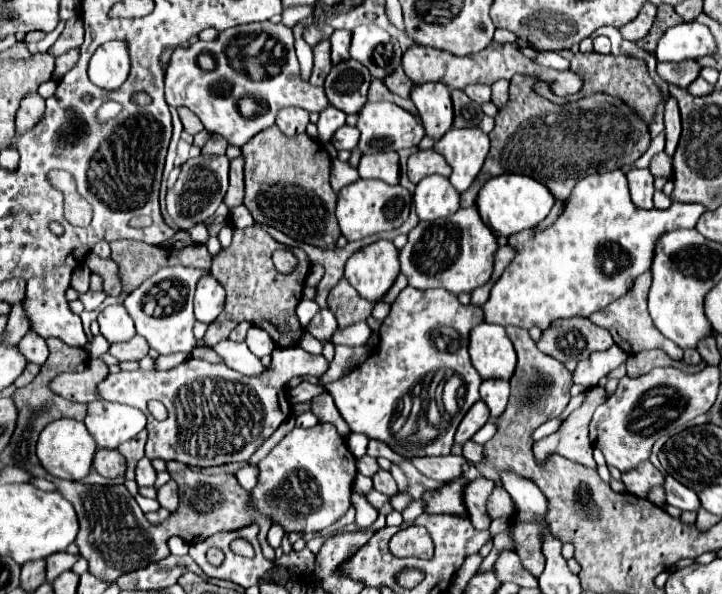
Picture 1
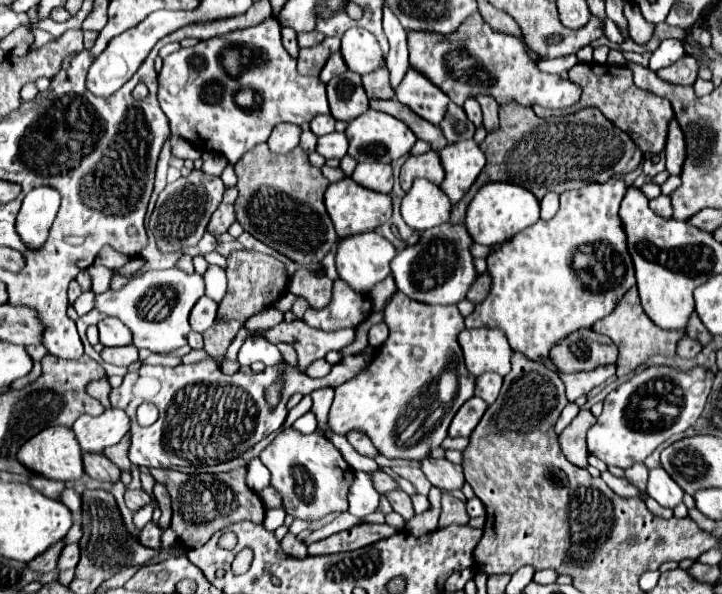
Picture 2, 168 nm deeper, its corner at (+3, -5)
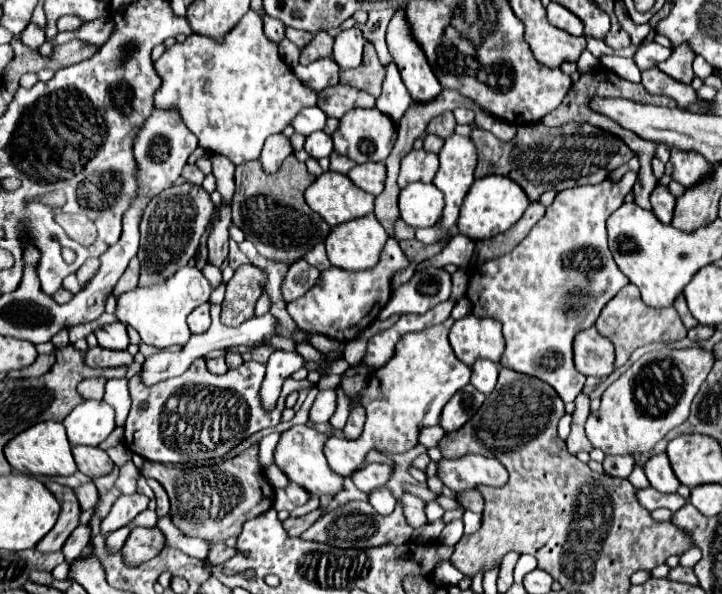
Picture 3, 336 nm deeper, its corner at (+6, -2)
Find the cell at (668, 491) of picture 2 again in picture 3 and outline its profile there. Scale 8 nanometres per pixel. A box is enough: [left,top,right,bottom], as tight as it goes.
[643,452,681,494]

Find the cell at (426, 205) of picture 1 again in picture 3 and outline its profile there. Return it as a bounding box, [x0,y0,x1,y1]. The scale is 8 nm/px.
[399,182,443,228]

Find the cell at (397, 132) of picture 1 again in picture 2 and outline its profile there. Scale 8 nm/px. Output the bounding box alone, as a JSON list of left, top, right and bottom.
[346,109,416,163]

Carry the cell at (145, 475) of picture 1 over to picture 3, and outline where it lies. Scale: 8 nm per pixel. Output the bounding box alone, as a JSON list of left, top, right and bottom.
[101,494,149,536]

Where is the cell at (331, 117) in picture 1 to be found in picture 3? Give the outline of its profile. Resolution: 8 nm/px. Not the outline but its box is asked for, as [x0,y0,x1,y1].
[291,106,327,136]

